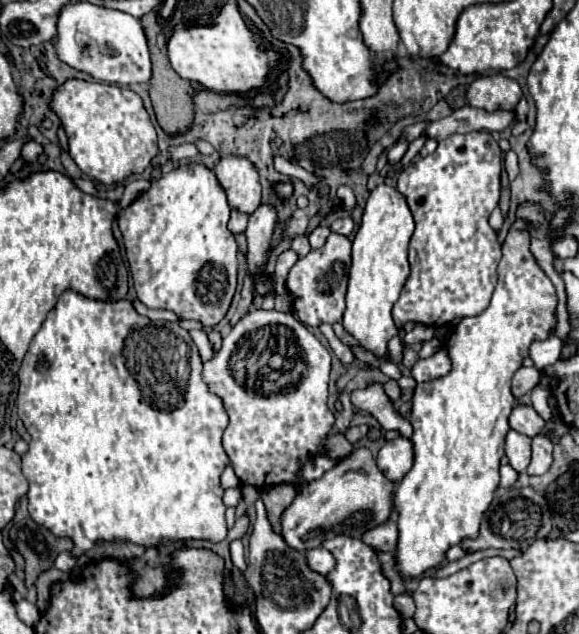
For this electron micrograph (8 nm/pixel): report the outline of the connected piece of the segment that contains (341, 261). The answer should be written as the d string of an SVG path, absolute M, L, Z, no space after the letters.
M331 233L321 249L311 249L307 257L299 259L287 277L289 293L295 297L293 309L305 325L317 327L319 323L341 321L345 311L345 291L351 267L351 241L339 233Z

